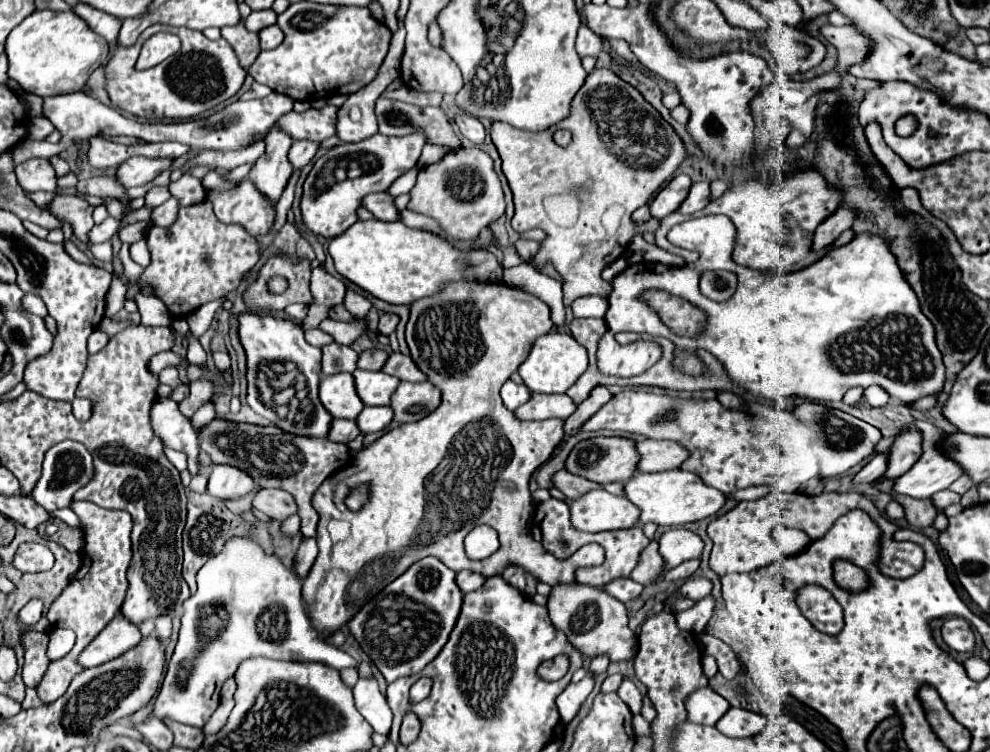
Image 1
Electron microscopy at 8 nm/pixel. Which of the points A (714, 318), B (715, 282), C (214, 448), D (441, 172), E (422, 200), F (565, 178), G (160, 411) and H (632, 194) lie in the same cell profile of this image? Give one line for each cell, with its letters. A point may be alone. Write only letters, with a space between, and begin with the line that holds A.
A
B
C
D E
F H
G

